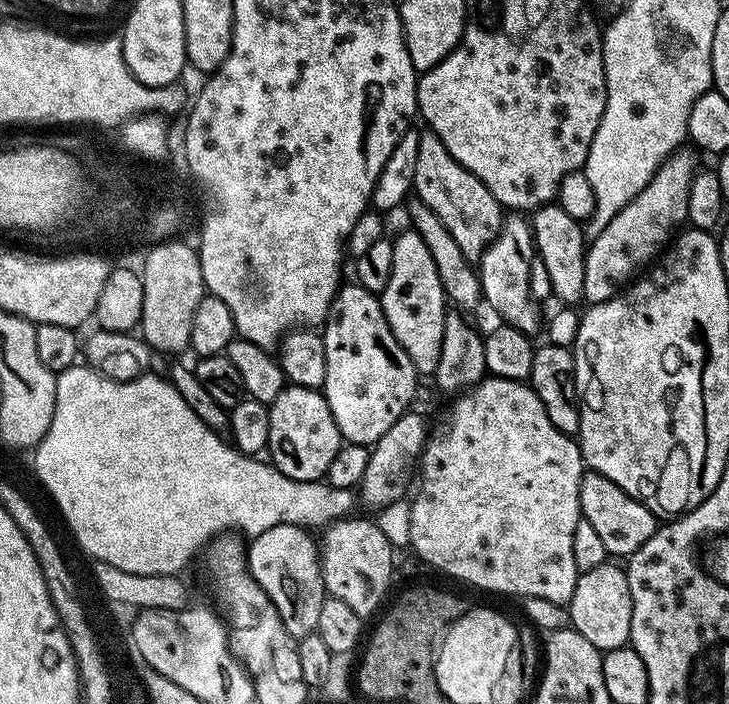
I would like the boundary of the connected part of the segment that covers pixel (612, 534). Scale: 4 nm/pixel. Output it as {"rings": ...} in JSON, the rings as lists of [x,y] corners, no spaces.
{"rings":[[[591,470],[585,471],[580,479],[580,515],[583,520],[594,526],[594,531],[602,537],[609,557],[627,558],[654,534],[658,527],[658,517],[642,502],[630,498],[622,486],[614,486],[610,478],[602,478],[602,474]]]}

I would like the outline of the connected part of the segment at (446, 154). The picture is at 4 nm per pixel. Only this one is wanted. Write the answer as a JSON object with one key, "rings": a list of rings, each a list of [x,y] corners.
{"rings":[[[427,130],[419,138],[418,163],[414,165],[412,187],[415,199],[430,206],[430,210],[442,218],[442,226],[450,230],[450,238],[458,242],[462,254],[466,254],[470,261],[479,261],[480,255],[494,242],[506,223],[505,209],[500,207],[494,194],[490,194],[482,181],[466,170],[466,166],[456,161],[440,138]]]}

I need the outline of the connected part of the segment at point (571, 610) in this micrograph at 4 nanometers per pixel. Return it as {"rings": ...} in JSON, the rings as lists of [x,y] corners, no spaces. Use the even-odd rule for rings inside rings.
{"rings":[[[605,562],[602,566],[594,566],[594,570],[586,570],[576,577],[574,594],[568,599],[566,611],[571,627],[576,629],[586,642],[590,642],[601,653],[615,648],[623,648],[628,644],[630,634],[630,582],[628,573],[616,562]]]}

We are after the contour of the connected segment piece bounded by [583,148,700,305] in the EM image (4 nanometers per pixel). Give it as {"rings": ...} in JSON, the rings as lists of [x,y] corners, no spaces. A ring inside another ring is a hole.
{"rings":[[[679,148],[670,156],[665,157],[659,170],[652,176],[652,180],[607,224],[606,230],[593,237],[591,244],[585,251],[587,262],[583,279],[584,300],[589,305],[601,304],[602,301],[608,301],[610,298],[619,295],[620,289],[630,278],[628,276],[640,266],[645,267],[661,251],[660,244],[664,242],[666,244],[687,221],[690,186],[699,171],[698,158],[700,156],[695,149],[686,149]]]}

